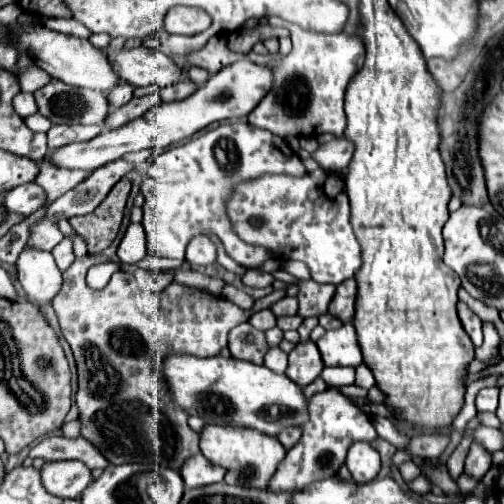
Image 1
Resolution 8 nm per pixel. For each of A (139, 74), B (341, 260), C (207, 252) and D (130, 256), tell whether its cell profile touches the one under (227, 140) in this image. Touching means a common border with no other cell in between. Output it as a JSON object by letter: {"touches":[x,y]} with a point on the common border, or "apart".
{"A":"apart","B":{"touches":[229,218]},"C":{"touches":[189,242]},"D":{"touches":[145,237]}}

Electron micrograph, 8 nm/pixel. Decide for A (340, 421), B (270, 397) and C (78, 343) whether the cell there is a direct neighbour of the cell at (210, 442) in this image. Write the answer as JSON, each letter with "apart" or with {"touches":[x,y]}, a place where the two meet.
{"A":{"touches":[276,469]},"B":{"touches":[243,426]},"C":{"touches":[199,442]}}

